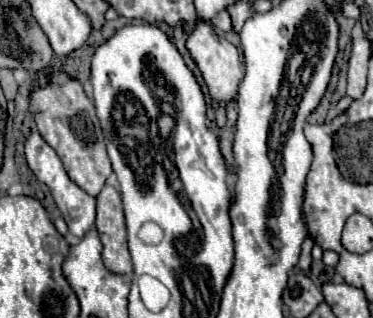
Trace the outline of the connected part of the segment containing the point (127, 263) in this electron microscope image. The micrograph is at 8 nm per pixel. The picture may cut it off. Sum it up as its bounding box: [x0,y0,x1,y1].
[96,185,134,275]

